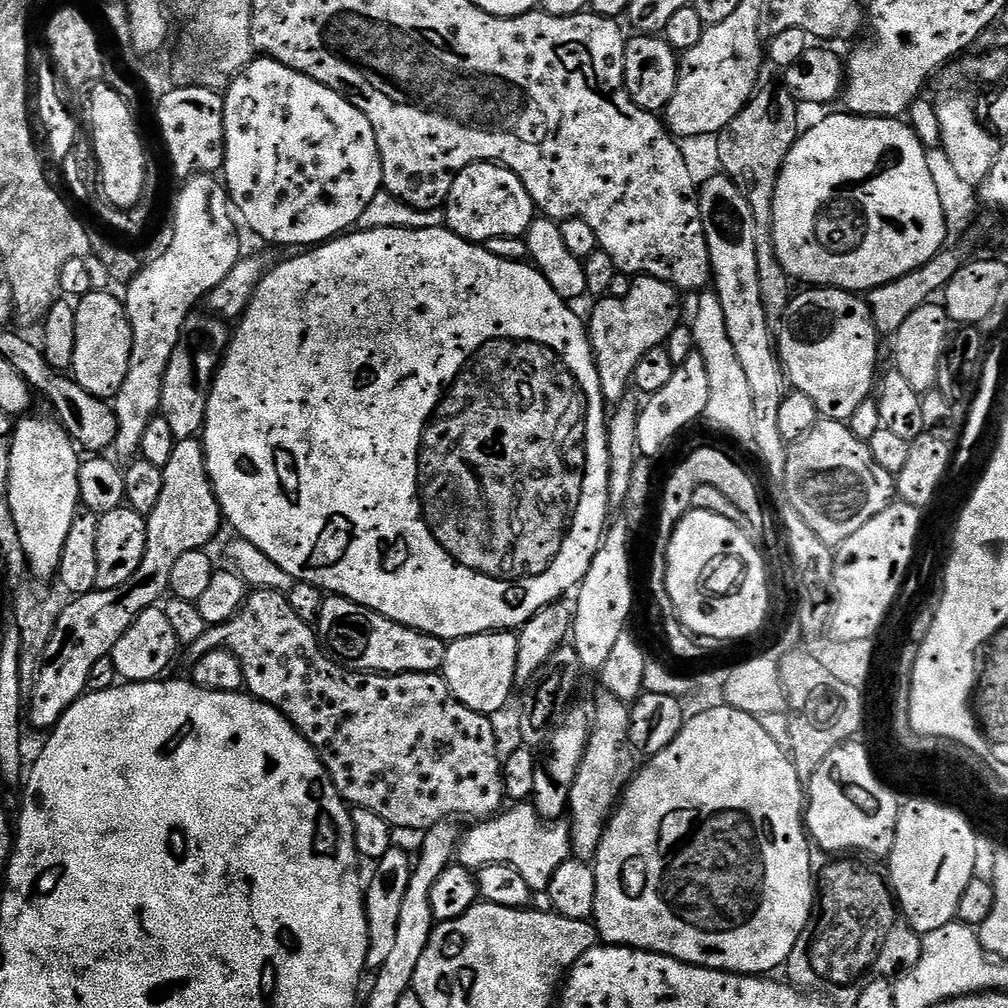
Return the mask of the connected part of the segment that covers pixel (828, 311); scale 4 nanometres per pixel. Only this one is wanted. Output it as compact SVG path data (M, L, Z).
M812 286L804 291L808 292L797 291L793 295L792 301L788 303L786 314L780 319L779 325L774 332L774 347L783 368L783 375L786 377L787 383L795 391L806 394L814 401L814 406L818 406L823 419L848 422L855 411L862 405L862 402L866 402L873 395L874 385L878 380L878 372L876 376L876 338L878 339L878 331L875 322L872 321L871 310L867 303L855 292L843 292L840 288L825 288L823 286Z

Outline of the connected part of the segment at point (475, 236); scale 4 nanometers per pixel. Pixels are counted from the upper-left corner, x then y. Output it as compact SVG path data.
M491 162L471 164L458 173L443 210L447 227L478 245L503 236L523 237L538 212L520 179L509 168Z

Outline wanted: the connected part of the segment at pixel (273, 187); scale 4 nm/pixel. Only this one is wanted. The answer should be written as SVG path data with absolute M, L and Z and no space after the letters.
M254 58L247 64L241 72L237 72L235 76L227 81L228 92L223 93L224 98L224 167L222 169L222 183L227 191L228 199L231 207L240 211L239 219L248 223L248 228L256 236L261 236L268 244L285 244L286 247L292 248L295 244L304 244L300 246L315 246L317 244L325 244L327 240L334 240L337 236L347 233L349 230L356 228L358 218L362 218L362 210L366 210L366 206L370 206L370 201L374 198L374 194L378 194L384 187L384 175L382 174L382 158L378 150L378 142L374 138L374 130L370 126L370 122L366 118L366 114L362 114L349 102L346 98L342 98L334 90L330 90L326 86L322 86L322 82L314 82L314 78L310 78L306 74L302 74L298 70L290 70L290 66L282 66L282 62L277 60L269 60L267 58Z

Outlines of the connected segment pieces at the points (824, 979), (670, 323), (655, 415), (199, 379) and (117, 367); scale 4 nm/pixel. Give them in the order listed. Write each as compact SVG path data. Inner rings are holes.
M836 858L833 864L828 864L819 869L818 874L824 877L824 895L815 893L812 906L812 917L808 919L808 925L802 930L794 950L788 955L786 965L787 979L793 985L803 986L808 990L824 990L827 984L833 984L840 988L843 984L852 984L872 963L876 955L882 950L876 960L876 972L879 977L892 978L901 972L914 967L921 957L921 935L906 924L896 926L892 930L892 923L898 920L898 905L894 899L894 893L889 881L883 875L880 876L872 868L859 864L856 858Z
M637 276L631 281L629 292L625 296L600 298L595 301L596 309L593 310L592 317L587 317L586 327L588 341L592 343L592 356L596 360L600 389L609 405L619 405L625 399L624 390L629 389L634 366L638 366L642 354L646 354L646 350L661 347L667 341L673 328L677 327L676 296L678 296L677 289L673 288L671 284L662 282L653 276Z
M692 351L686 362L677 364L674 378L662 386L653 396L647 397L639 409L638 442L636 447L641 457L656 458L656 455L683 430L687 424L701 419L706 410L706 402L710 402L710 380L706 378L706 364L702 362L699 352Z
M193 312L184 320L178 346L163 375L159 413L166 418L177 440L193 439L203 429L212 380L230 343L227 323L219 317L202 314Z
M91 291L79 297L74 326L74 358L70 376L82 390L111 401L118 394L122 382L126 382L126 370L130 370L132 353L132 327L123 299L111 296L111 291Z

